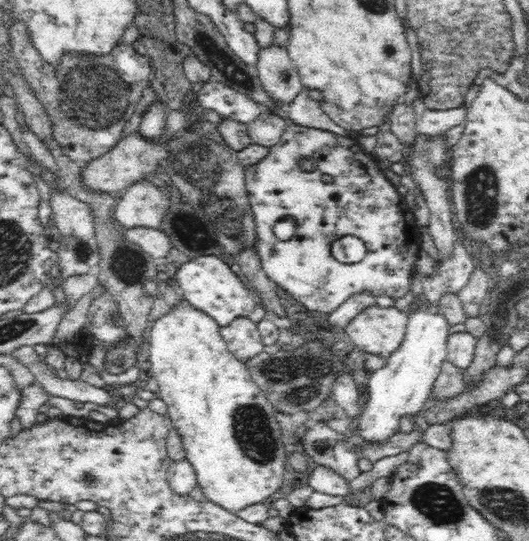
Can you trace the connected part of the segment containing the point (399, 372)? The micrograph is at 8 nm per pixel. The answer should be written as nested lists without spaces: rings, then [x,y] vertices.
[[[421,299],[417,300],[418,308],[409,312],[408,327],[400,349],[387,357],[385,367],[369,375],[369,397],[362,408],[354,438],[359,443],[385,444],[389,437],[400,433],[401,417],[411,418],[423,411],[430,399],[432,388],[447,359],[450,326],[445,316],[439,314],[439,306],[431,306],[427,301],[423,303]]]

